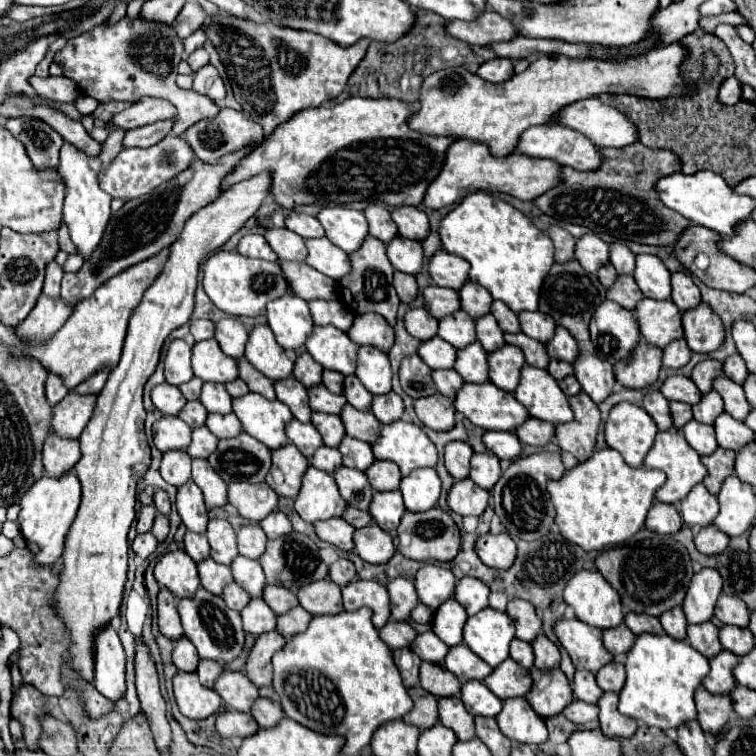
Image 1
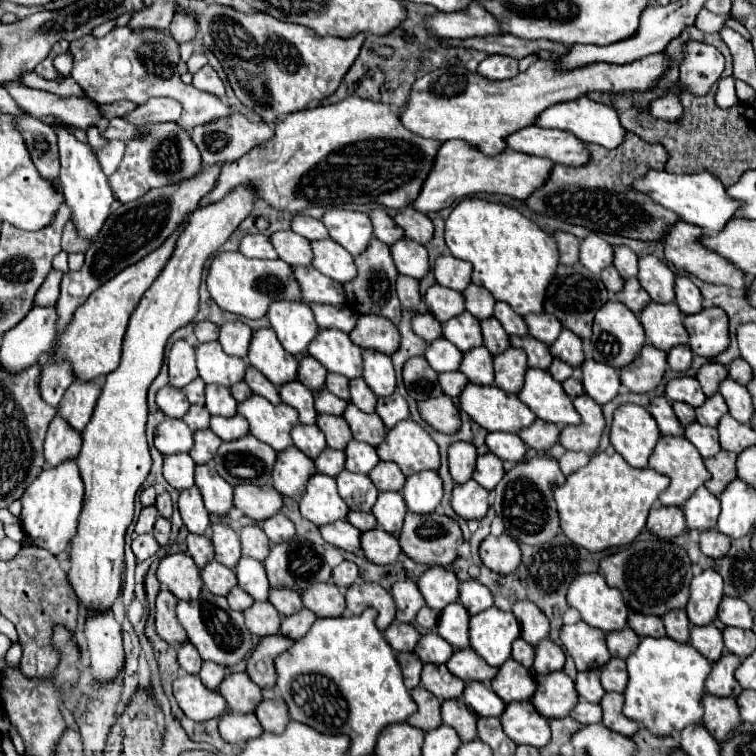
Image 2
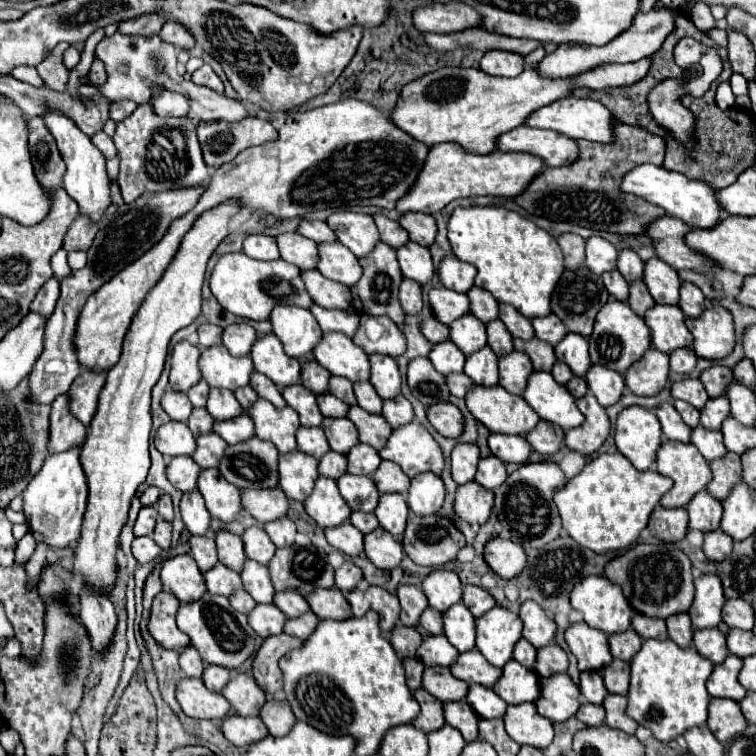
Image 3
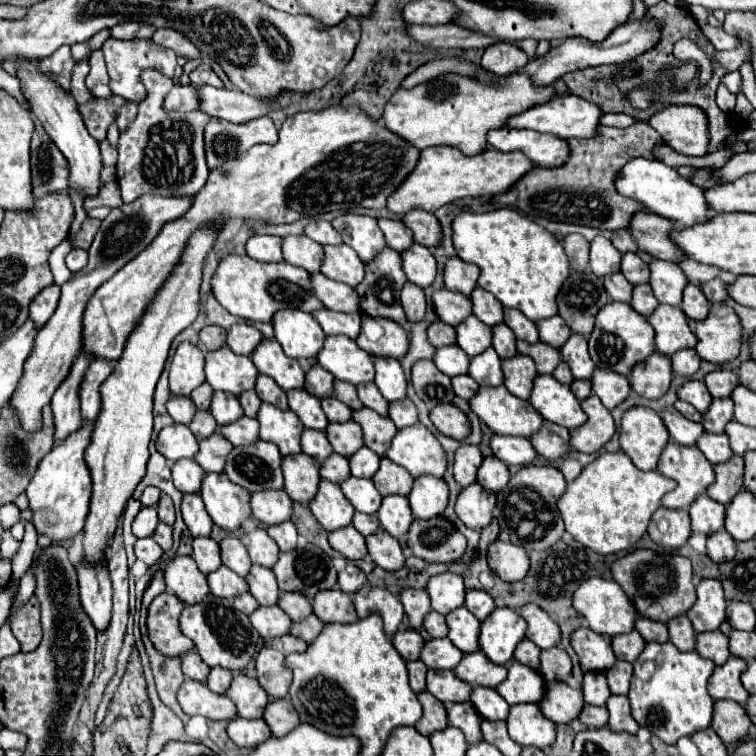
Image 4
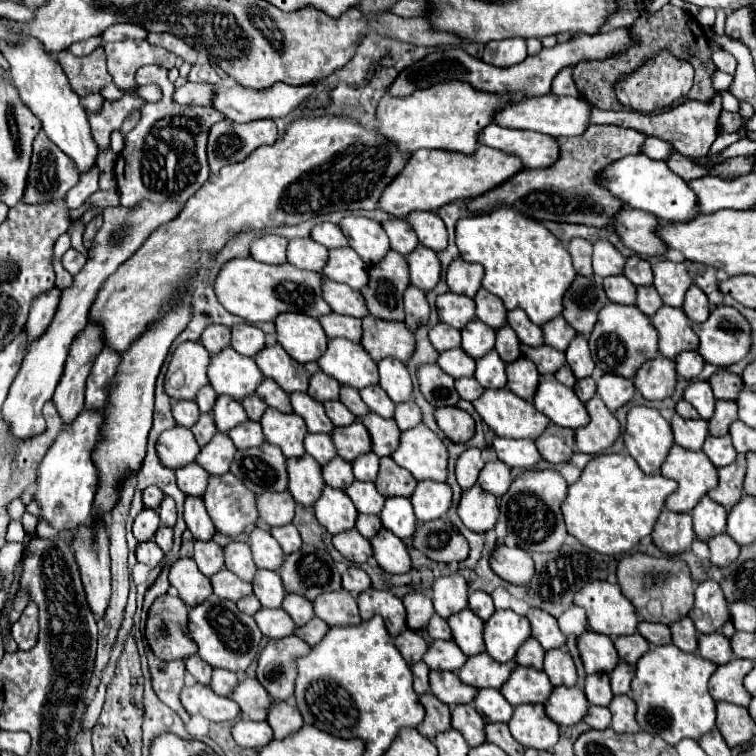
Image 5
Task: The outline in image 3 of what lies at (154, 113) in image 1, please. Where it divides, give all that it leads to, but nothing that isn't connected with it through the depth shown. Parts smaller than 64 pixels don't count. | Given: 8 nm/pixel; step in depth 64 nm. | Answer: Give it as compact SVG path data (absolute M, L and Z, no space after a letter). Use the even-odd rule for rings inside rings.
M164 92L156 102L154 102L154 112L160 116L186 116L188 102L182 98L182 94L174 92Z

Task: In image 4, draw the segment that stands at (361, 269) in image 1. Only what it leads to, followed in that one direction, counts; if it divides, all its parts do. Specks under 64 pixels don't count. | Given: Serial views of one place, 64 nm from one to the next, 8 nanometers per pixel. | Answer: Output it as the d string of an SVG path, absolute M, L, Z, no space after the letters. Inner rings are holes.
M384 248L372 262L366 264L366 278L356 286L360 296L362 312L374 318L388 318L398 324L406 322L402 304L398 302L398 294L406 284L406 274L402 274L402 256Z

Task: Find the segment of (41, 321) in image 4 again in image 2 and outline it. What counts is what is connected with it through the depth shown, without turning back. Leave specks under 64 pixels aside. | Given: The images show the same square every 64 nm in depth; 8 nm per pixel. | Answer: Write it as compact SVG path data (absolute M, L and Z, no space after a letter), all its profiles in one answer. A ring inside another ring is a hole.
M52 270L44 280L44 284L40 286L34 298L34 306L56 306L56 300L60 294L60 280L62 280L62 272Z

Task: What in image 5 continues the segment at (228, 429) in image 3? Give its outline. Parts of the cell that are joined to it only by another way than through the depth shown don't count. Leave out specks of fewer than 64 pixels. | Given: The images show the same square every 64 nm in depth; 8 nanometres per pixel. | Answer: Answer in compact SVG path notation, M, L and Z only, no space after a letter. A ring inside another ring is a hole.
M244 422L240 426L236 426L234 430L230 430L228 434L232 438L232 442L236 444L236 448L244 450L244 448L254 448L254 446L262 446L266 442L264 438L264 432L262 432L262 426L260 422Z

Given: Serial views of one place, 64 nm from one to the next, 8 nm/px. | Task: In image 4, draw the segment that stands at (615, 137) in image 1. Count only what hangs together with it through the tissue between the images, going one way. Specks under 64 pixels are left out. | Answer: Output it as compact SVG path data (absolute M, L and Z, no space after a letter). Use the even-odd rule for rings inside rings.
M568 94L568 96L554 96L544 104L536 104L532 108L524 110L524 114L514 114L506 122L506 126L508 128L528 128L528 130L536 130L536 132L546 132L546 134L554 134L560 138L590 138L596 134L600 114L602 114L602 110L596 104L592 104L584 98L578 98L574 94Z

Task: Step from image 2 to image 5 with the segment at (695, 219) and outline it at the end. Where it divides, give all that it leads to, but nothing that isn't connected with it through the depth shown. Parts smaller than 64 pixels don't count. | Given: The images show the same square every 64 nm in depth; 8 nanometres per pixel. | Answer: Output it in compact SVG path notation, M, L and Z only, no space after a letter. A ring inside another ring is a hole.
M632 154L626 158L620 158L618 162L610 162L602 174L598 174L598 186L604 186L630 208L638 208L644 212L654 214L656 218L662 220L672 220L672 222L686 222L696 216L696 194L688 188L688 184L674 174L666 162L662 160L652 160L646 154Z

